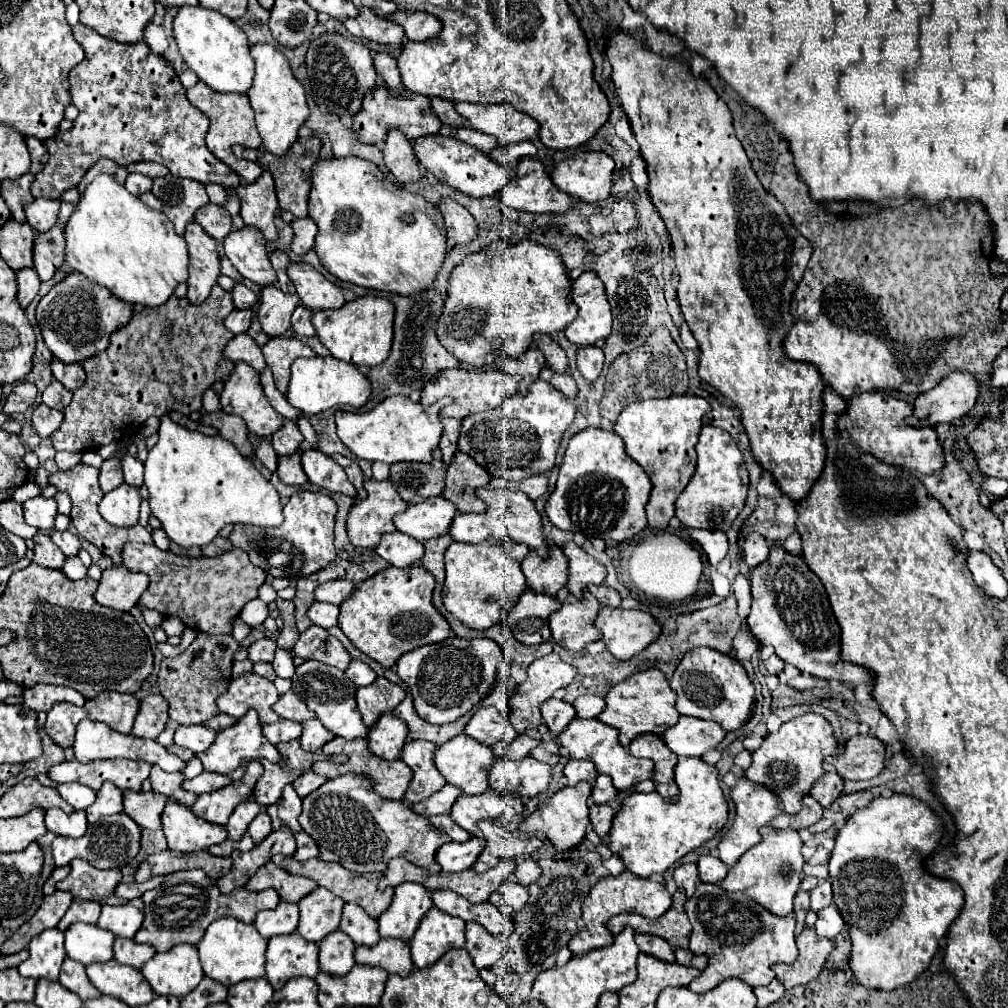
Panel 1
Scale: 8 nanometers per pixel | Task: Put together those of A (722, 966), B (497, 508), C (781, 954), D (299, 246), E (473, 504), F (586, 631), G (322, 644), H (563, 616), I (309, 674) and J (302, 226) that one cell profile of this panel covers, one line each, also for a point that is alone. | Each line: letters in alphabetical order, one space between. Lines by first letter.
A C
B
D J
E
F H
G
I

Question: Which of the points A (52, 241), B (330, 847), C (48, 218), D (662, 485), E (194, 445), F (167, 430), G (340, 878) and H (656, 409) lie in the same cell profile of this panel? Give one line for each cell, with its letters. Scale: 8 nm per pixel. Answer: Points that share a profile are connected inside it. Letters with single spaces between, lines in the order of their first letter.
A
B
C
D H
E F
G

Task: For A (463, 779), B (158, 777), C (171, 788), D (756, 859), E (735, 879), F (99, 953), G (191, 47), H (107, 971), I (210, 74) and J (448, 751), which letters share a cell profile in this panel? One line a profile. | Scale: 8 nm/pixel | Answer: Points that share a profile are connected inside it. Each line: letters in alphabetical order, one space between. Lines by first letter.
A J
B C
D E
F
G I
H

